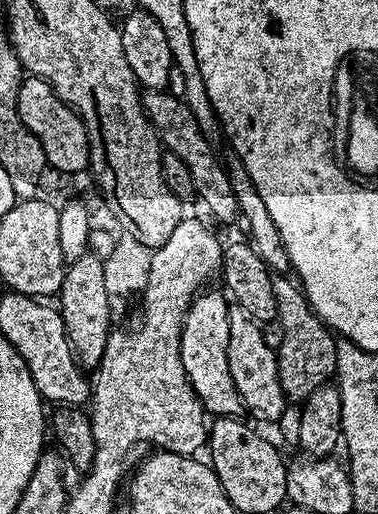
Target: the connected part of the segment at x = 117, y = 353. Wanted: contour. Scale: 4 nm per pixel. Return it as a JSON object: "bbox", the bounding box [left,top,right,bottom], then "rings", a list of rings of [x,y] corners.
{"bbox":[90,217,224,456],"rings":[[[186,217],[178,225],[178,229],[174,229],[174,233],[170,237],[170,241],[166,241],[161,247],[155,248],[151,252],[152,264],[150,265],[150,277],[146,281],[144,290],[139,296],[140,299],[140,316],[133,321],[129,327],[124,327],[121,331],[113,330],[106,341],[106,349],[104,356],[100,362],[100,366],[94,375],[94,390],[90,395],[90,416],[92,420],[93,431],[120,431],[120,427],[164,427],[164,431],[188,431],[188,455],[195,456],[197,452],[205,446],[208,432],[210,430],[209,424],[206,422],[206,412],[202,404],[200,404],[199,397],[194,393],[194,389],[190,385],[190,381],[186,377],[186,373],[182,369],[182,357],[180,356],[180,338],[182,337],[182,325],[184,318],[188,312],[188,307],[192,303],[195,296],[201,294],[204,282],[211,277],[212,274],[219,272],[224,265],[224,247],[222,243],[212,236],[212,231],[204,223],[199,223],[198,220],[192,217]]]}

